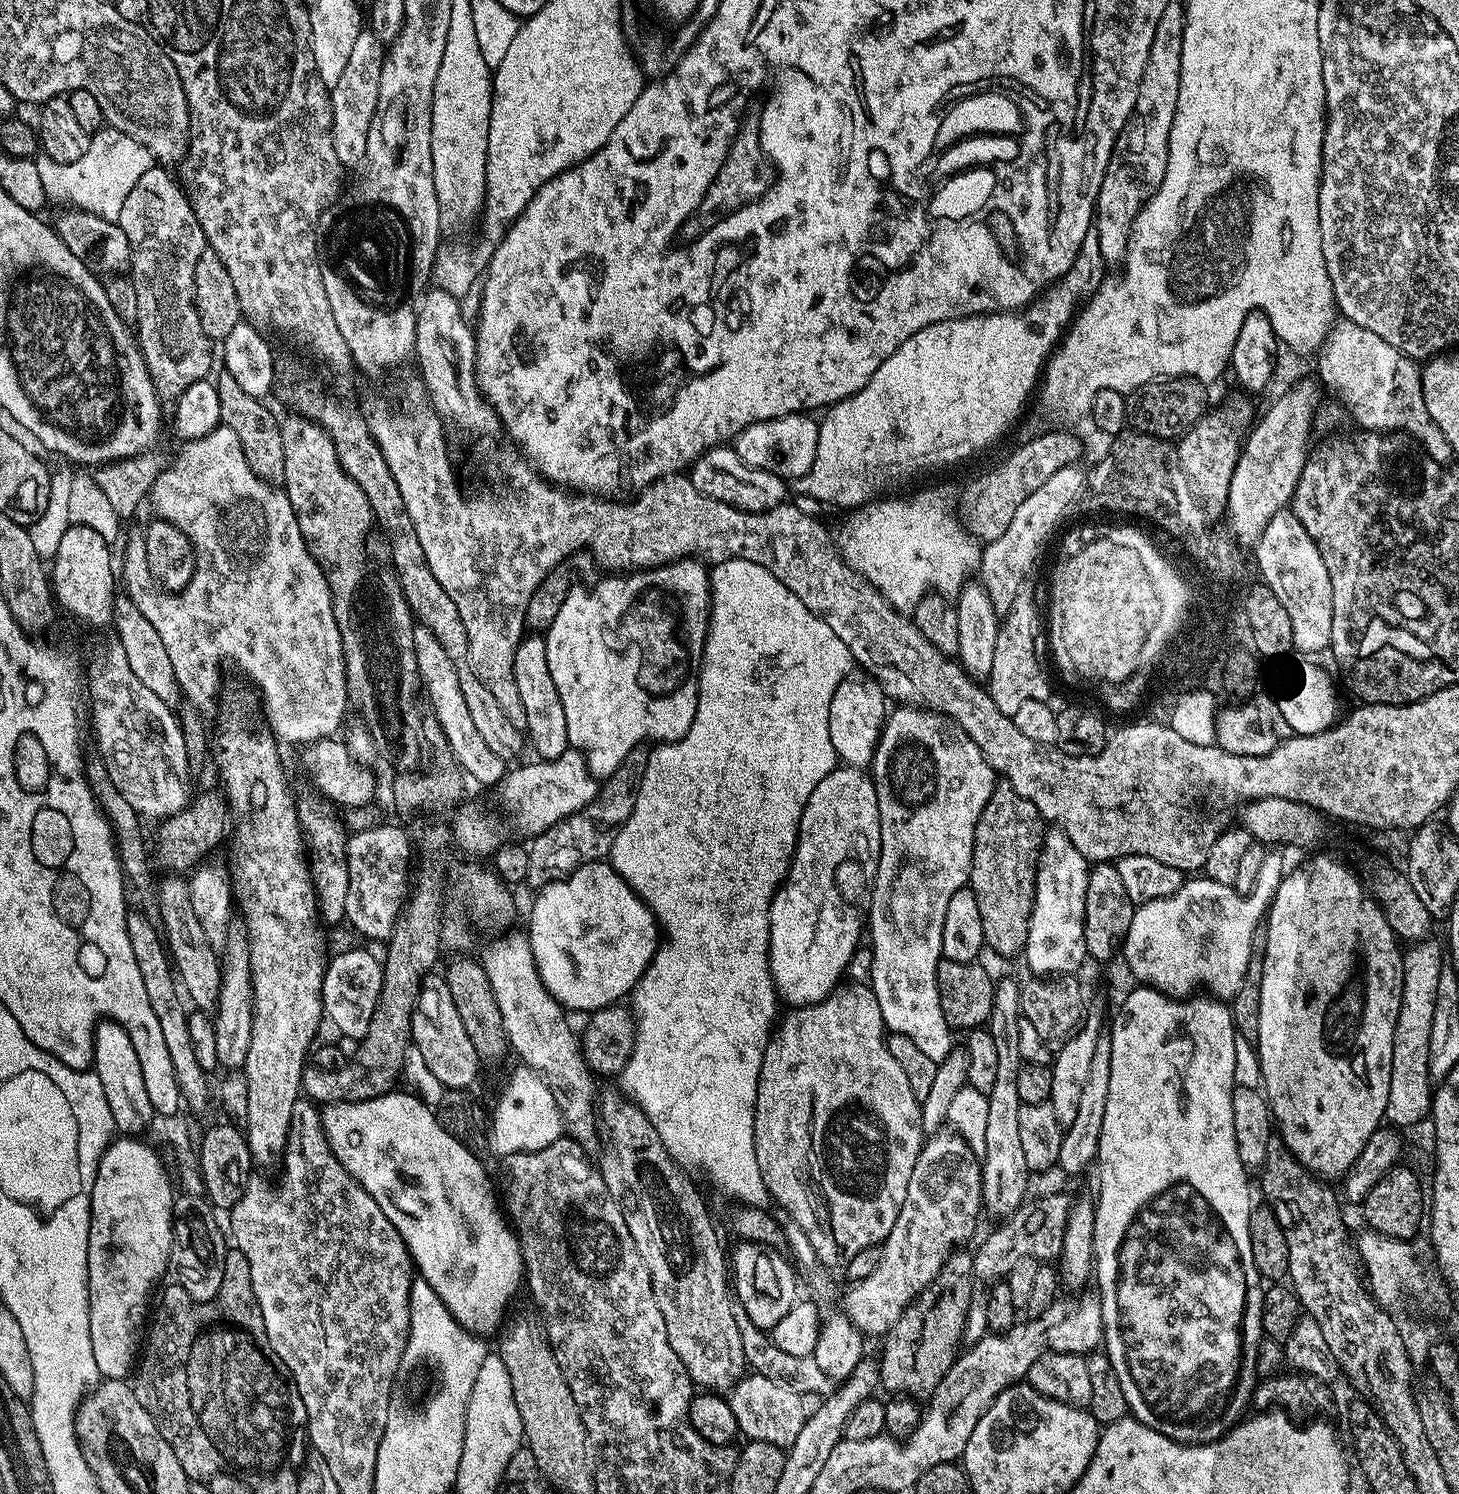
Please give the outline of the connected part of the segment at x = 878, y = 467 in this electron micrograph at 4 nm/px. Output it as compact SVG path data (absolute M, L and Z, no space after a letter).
M1090 230L1086 238L1082 238L1082 246L1078 246L1078 258L1074 258L1074 266L1062 274L1062 278L1052 281L1052 284L1044 289L1042 295L1033 300L1027 308L1019 309L1015 312L983 312L980 316L967 316L966 318L954 318L946 322L934 322L934 326L926 326L918 330L858 390L853 396L847 396L845 400L839 400L836 404L831 405L823 413L824 420L819 421L820 433L818 434L818 450L814 458L814 466L806 474L802 474L794 482L795 495L810 495L816 498L822 506L833 504L836 508L848 508L855 510L873 503L875 496L880 496L883 492L888 492L891 488L896 488L899 484L904 484L907 480L912 480L915 476L920 476L923 472L932 472L935 468L948 468L951 464L960 464L963 460L971 458L975 452L980 452L983 448L988 448L991 444L996 444L1008 432L1008 427L1019 418L1024 412L1024 407L1028 404L1028 399L1034 396L1038 388L1038 381L1041 379L1044 365L1048 363L1048 357L1052 355L1054 349L1061 343L1062 337L1068 331L1073 320L1076 319L1082 305L1091 298L1100 288L1106 279L1106 265L1102 258L1102 249L1098 246L1098 234L1095 230Z

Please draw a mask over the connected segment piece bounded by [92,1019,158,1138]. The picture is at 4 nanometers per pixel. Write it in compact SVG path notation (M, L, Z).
M103 1019L93 1032L94 1050L92 1051L92 1068L98 1082L102 1082L102 1090L106 1093L106 1102L110 1106L110 1115L114 1118L117 1133L136 1138L147 1133L152 1120L158 1113L150 1093L146 1091L146 1078L142 1078L142 1062L138 1062L138 1050L134 1050L134 1042L130 1042L130 1034L121 1024L113 1020Z

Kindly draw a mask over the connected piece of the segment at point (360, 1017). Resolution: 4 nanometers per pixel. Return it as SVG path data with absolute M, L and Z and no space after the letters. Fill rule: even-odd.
M348 948L333 960L331 957L324 970L324 1010L327 1019L332 1019L333 1026L342 1035L349 1036L352 1042L363 1040L370 1030L383 985L384 965L379 955L376 957L364 948Z

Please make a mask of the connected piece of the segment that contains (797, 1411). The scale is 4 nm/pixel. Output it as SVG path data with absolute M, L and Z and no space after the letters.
M757 1374L745 1375L728 1394L734 1411L737 1429L748 1440L770 1442L782 1449L789 1449L806 1419L805 1402L800 1393L786 1384Z

